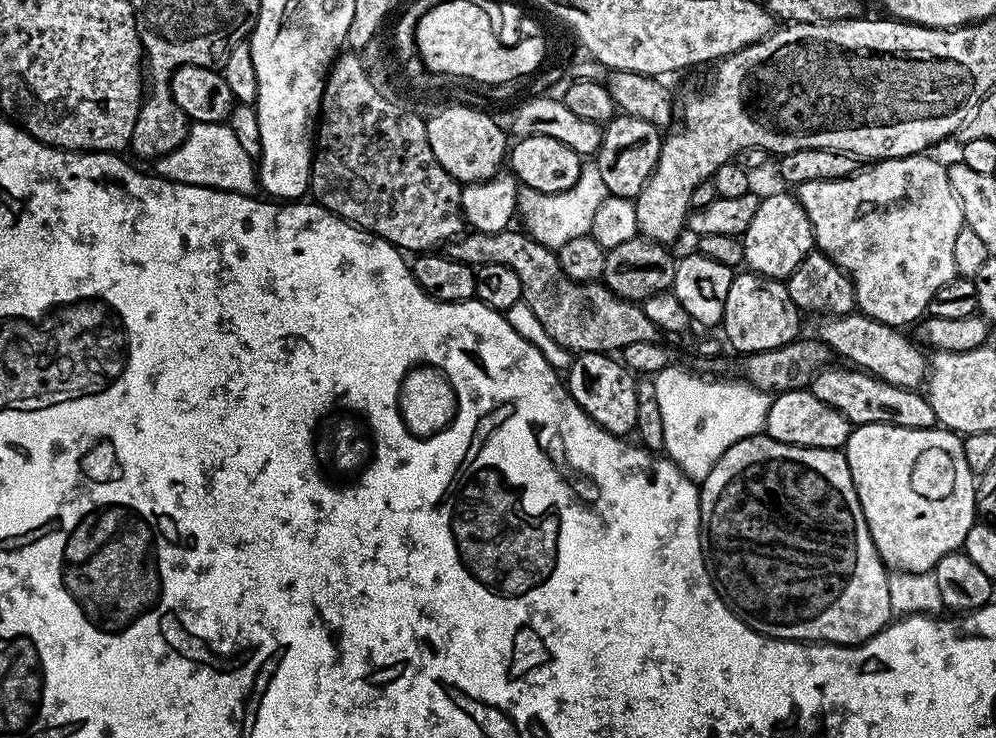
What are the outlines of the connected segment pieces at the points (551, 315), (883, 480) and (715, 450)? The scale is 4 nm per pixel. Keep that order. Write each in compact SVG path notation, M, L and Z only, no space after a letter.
M465 231L443 245L443 255L454 262L479 266L497 264L510 266L522 282L521 301L534 310L538 322L558 342L558 346L568 349L573 354L581 352L619 353L622 346L630 342L653 342L657 339L658 329L650 318L646 318L643 307L631 300L624 300L610 291L602 282L578 282L562 270L556 252L542 242L528 235L527 231L512 232Z
M858 424L853 427L842 449L846 462L850 466L850 478L854 478L854 490L858 494L858 502L862 506L862 514L868 523L870 538L874 538L874 546L880 555L880 561L889 570L903 570L906 572L932 572L936 564L946 554L959 552L963 549L966 530L970 530L972 524L977 523L976 490L977 477L966 466L966 450L964 441L957 433L949 428L927 428L926 430L906 430L906 426L890 426L889 424Z
M669 366L655 373L654 379L658 410L662 410L664 452L689 478L702 482L706 474L710 474L714 462L718 462L734 442L764 432L772 396L743 378L720 380L724 378L709 378L693 372Z

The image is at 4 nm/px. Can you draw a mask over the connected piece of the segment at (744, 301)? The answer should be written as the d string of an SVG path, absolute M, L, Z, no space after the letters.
M740 270L733 275L730 290L726 293L726 310L722 321L723 339L727 347L739 354L778 350L801 335L802 313L794 306L783 280L775 280L757 272Z

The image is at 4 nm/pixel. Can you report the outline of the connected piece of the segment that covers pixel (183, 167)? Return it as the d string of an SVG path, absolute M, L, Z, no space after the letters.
M193 123L183 142L170 155L159 157L154 167L155 175L183 184L245 194L255 193L258 188L258 168L254 158L246 154L246 150L242 150L238 138L234 138L234 130L227 123Z

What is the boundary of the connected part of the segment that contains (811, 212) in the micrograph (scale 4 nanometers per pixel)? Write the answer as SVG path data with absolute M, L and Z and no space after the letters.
M932 154L903 156L897 160L877 160L871 166L861 167L848 177L830 181L806 182L799 185L798 199L812 223L815 247L819 251L825 252L852 279L857 309L878 322L889 324L890 327L898 329L903 329L904 324L915 325L927 313L930 298L934 298L934 294L938 294L938 290L942 286L946 286L946 282L950 282L957 277L956 267L954 266L954 241L958 238L958 230L966 227L964 215L962 214L962 206L954 194L954 186L950 186L947 167L943 163L940 165L932 157Z

